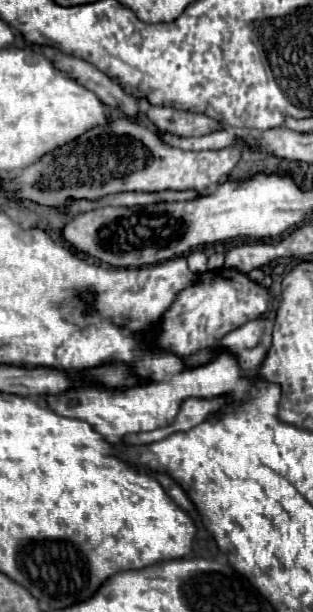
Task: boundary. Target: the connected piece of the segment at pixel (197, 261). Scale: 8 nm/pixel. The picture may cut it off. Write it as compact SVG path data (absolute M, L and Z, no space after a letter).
M199 250L191 252L189 256L187 256L187 264L189 264L189 270L191 270L191 272L207 271L207 260L208 257L204 252L199 252Z

